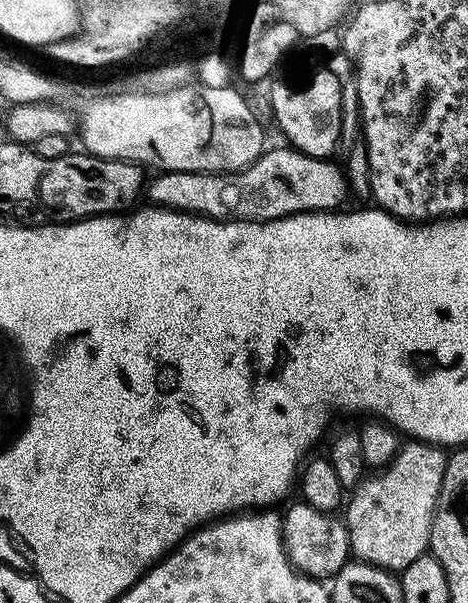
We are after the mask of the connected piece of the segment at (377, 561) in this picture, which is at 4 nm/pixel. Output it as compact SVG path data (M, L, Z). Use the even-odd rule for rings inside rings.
M409 441L402 446L397 458L388 464L381 473L365 479L358 485L350 501L346 502L343 522L348 529L350 554L354 560L371 564L390 573L404 572L405 568L430 548L430 533L433 528L437 497L441 494L447 455L440 446L420 441Z

